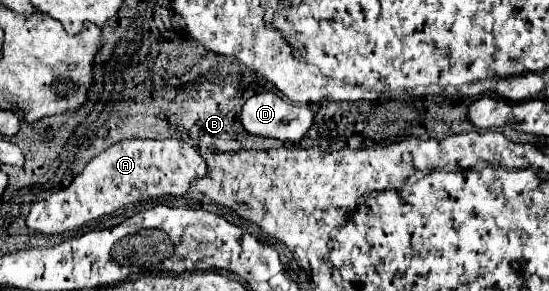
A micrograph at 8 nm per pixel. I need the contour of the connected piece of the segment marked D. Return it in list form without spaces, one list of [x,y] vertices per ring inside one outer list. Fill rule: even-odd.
[[[262,92],[262,94],[254,94],[250,100],[246,100],[240,120],[242,120],[242,126],[254,136],[266,136],[266,138],[276,138],[276,140],[288,142],[288,144],[296,144],[308,132],[308,128],[314,124],[314,112],[308,110],[306,106],[290,104],[286,98],[282,98],[274,92]]]

